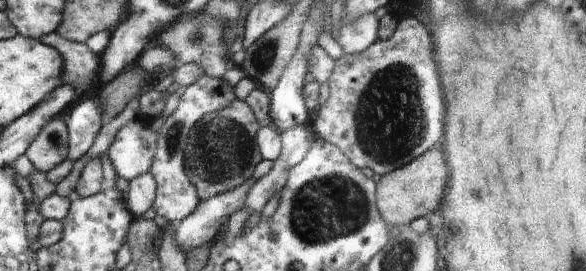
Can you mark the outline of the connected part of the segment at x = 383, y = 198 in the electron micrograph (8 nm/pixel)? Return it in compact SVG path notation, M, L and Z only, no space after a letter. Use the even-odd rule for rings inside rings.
M430 150L424 156L412 160L402 168L382 175L376 187L376 208L390 226L406 228L412 220L420 216L429 217L440 209L440 200L446 188L448 168L440 150Z

